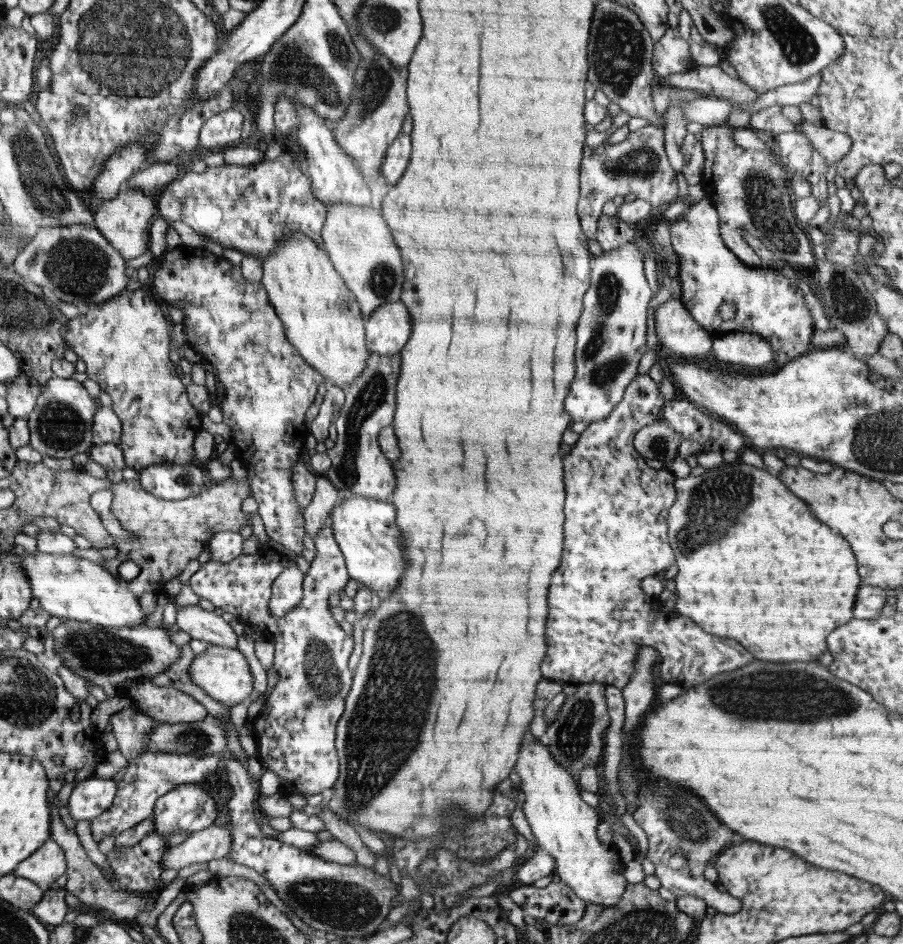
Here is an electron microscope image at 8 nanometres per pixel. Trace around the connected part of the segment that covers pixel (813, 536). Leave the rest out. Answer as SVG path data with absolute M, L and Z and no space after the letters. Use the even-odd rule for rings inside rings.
M740 460L734 463L723 462L715 468L703 470L700 476L691 474L686 478L675 480L676 500L668 509L668 517L665 521L667 522L667 537L675 554L676 566L678 566L678 576L672 579L673 582L676 582L676 594L678 594L675 608L678 608L678 613L692 618L694 624L700 624L702 630L706 630L707 633L736 638L738 642L742 642L746 650L750 650L760 660L770 660L770 662L817 661L816 658L827 650L826 636L830 634L830 630L842 624L846 625L846 622L852 620L856 592L862 580L858 576L856 558L854 558L850 544L842 536L834 534L826 524L818 522L812 516L810 508L806 506L806 501L800 500L798 496L790 492L790 489L786 490L786 488L787 486L778 480L775 472L748 466Z

